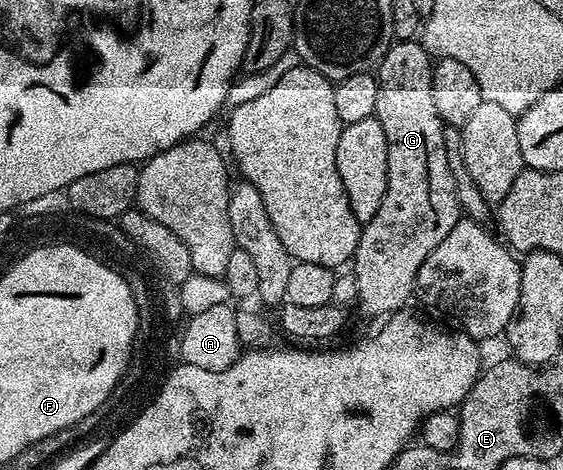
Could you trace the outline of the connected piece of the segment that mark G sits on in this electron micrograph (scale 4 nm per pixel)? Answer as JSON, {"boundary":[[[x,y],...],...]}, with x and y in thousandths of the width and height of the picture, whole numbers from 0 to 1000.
{"boundary":[[[702,87],[680,111],[670,134],[670,232],[664,251],[677,257],[684,274],[684,300],[691,317],[691,368],[684,394],[684,421],[670,443],[670,453],[654,474],[643,477],[638,519],[627,553],[627,583],[634,598],[634,655],[652,679],[671,670],[693,672],[707,664],[737,628],[737,600],[755,547],[798,504],[798,487],[812,479],[819,464],[815,430],[808,417],[805,377],[798,368],[798,334],[790,326],[787,251],[776,240],[776,221],[769,217],[767,119],[744,87]]]}

